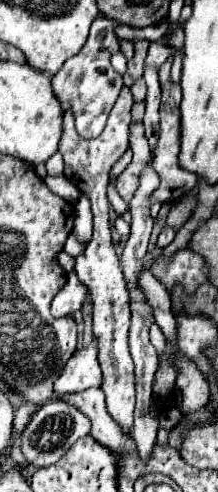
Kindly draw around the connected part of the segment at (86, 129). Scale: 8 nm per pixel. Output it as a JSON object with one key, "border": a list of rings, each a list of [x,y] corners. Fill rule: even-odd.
{"border":[[[101,17],[95,19],[89,31],[89,39],[83,45],[83,49],[77,53],[77,57],[71,57],[53,77],[53,93],[57,95],[63,113],[71,111],[75,117],[75,129],[83,139],[95,139],[101,135],[105,121],[123,89],[121,75],[113,69],[109,63],[111,53],[119,51],[119,39],[113,33],[115,21]]]}

